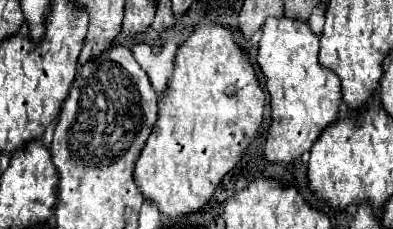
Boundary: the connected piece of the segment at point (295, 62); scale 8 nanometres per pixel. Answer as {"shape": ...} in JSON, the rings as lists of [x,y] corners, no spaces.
{"shape":[[[268,17],[262,27],[258,65],[266,75],[266,89],[272,103],[272,125],[266,139],[264,157],[270,163],[292,165],[312,147],[316,137],[338,119],[342,105],[340,77],[318,63],[318,35],[306,21],[294,17]]]}

